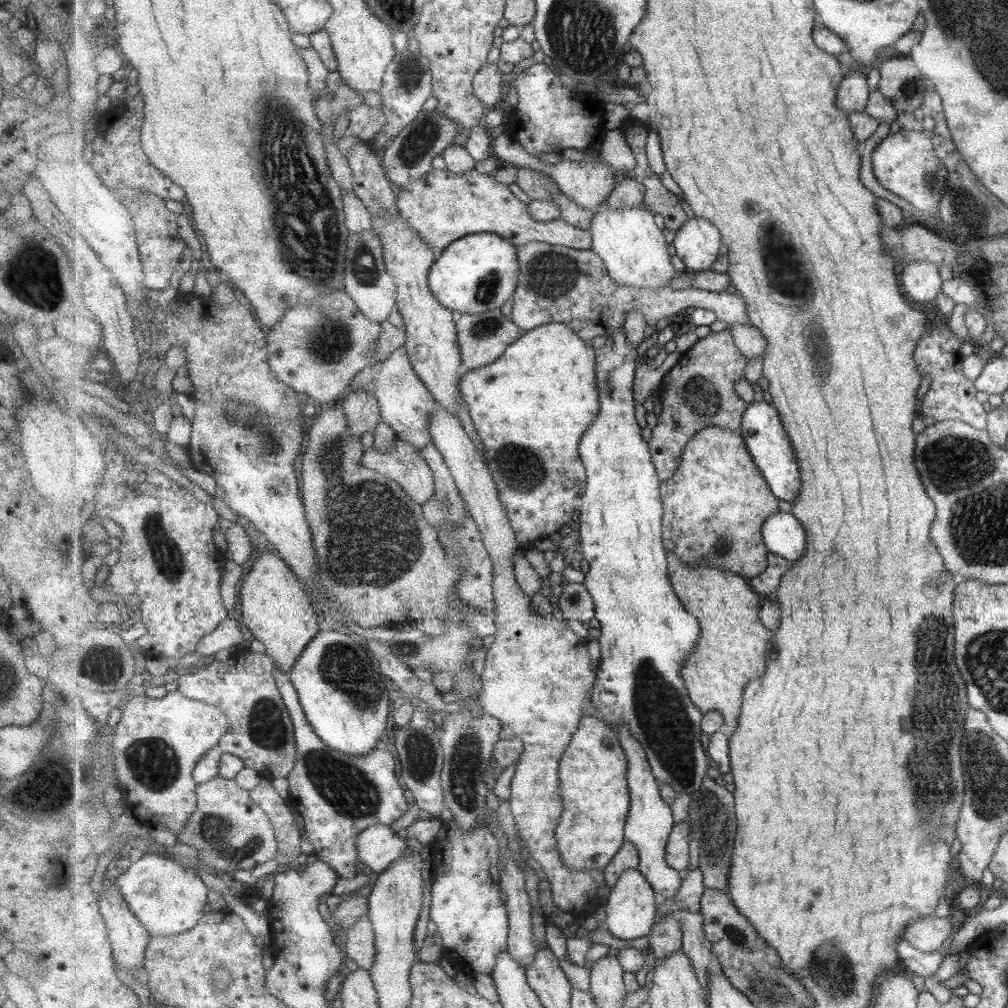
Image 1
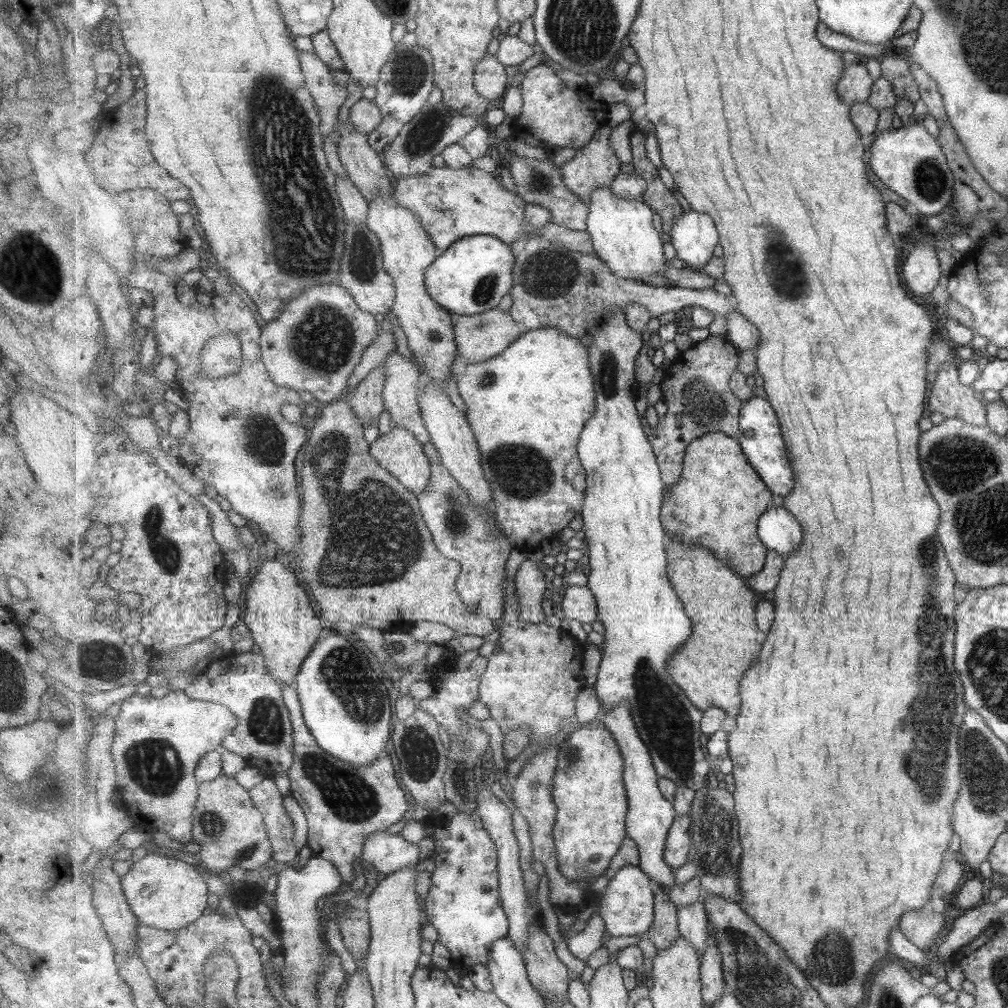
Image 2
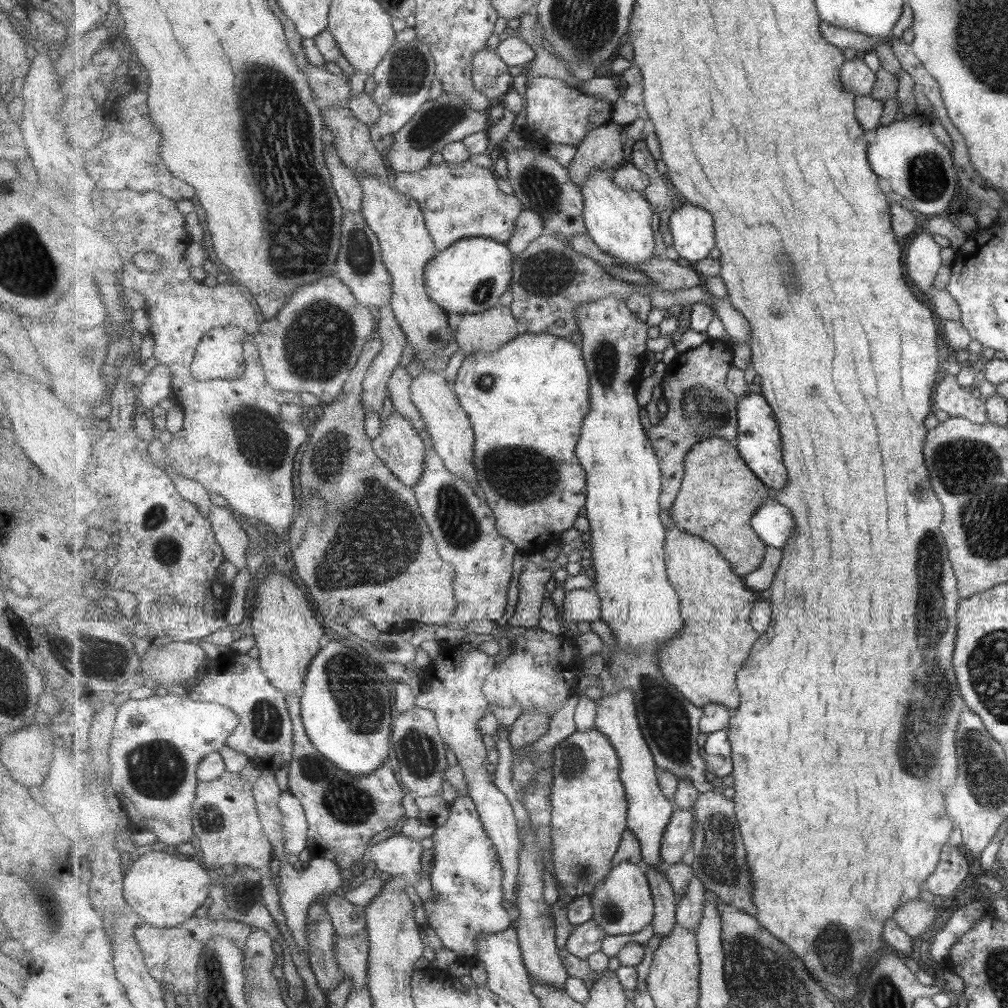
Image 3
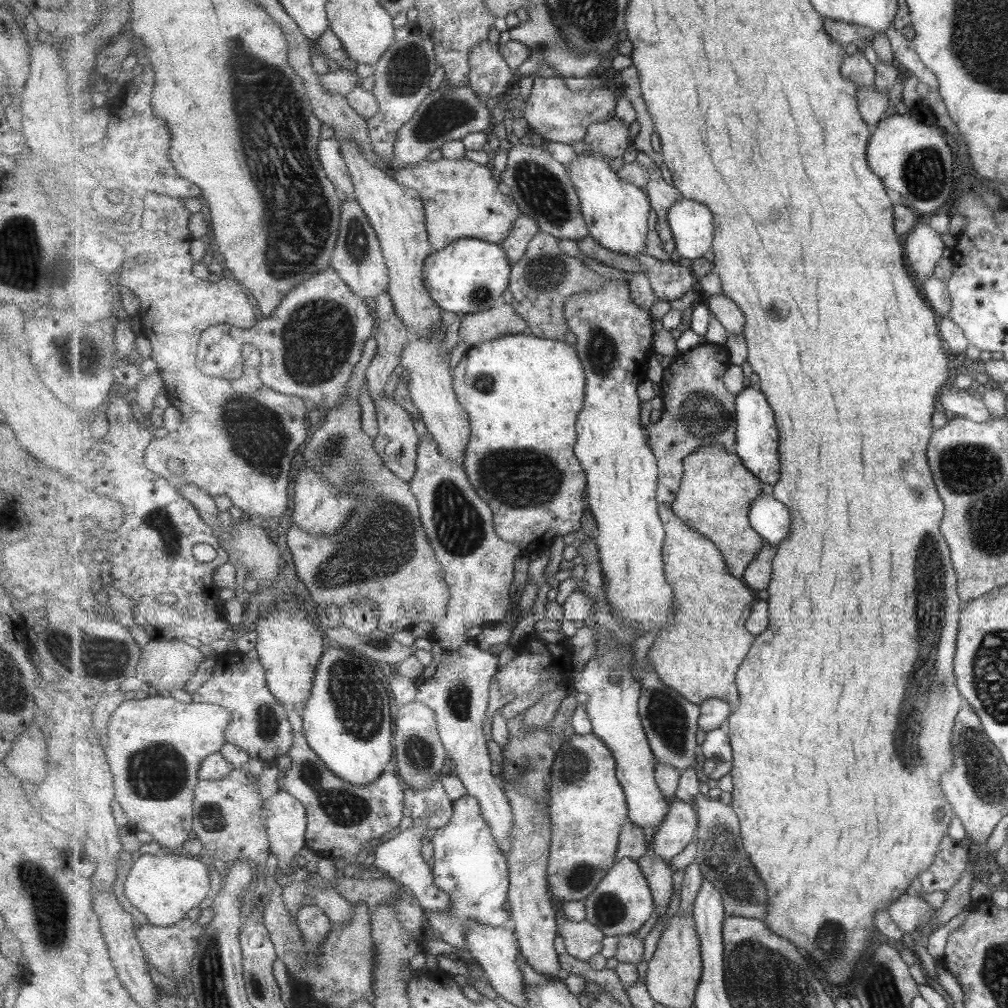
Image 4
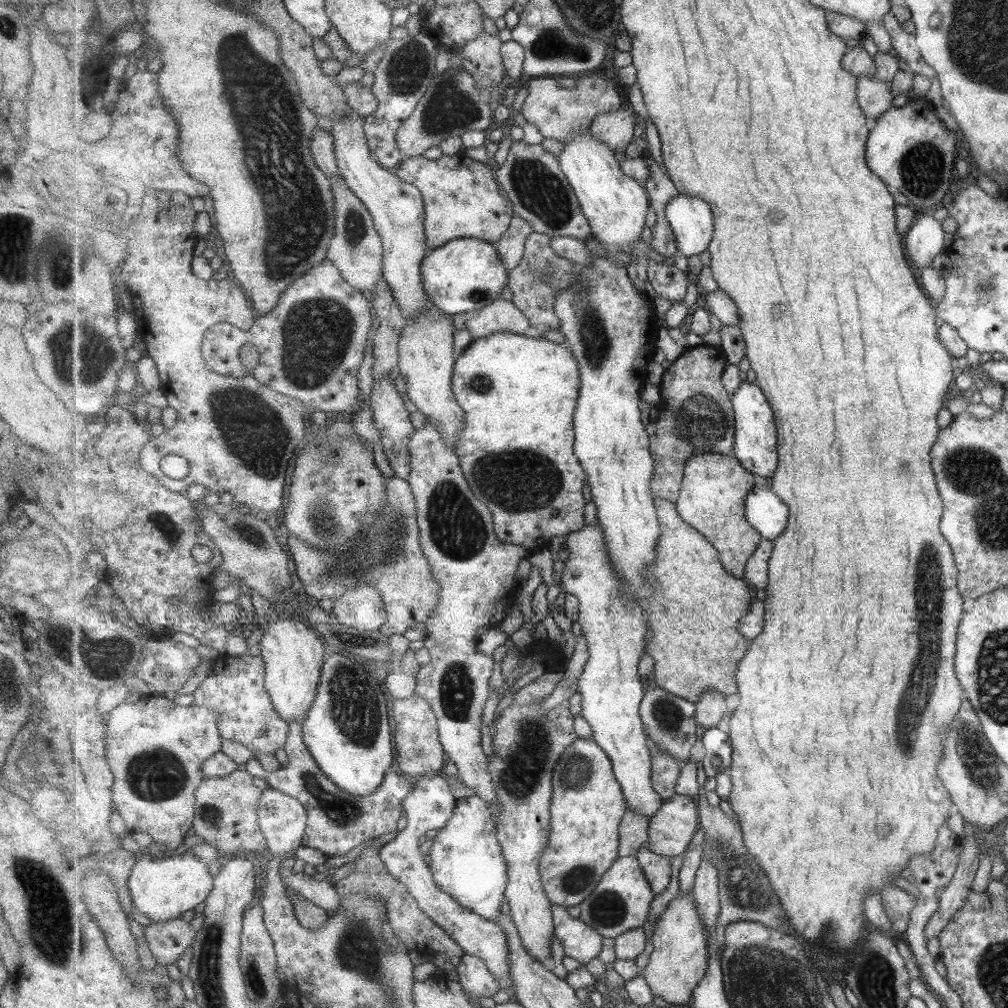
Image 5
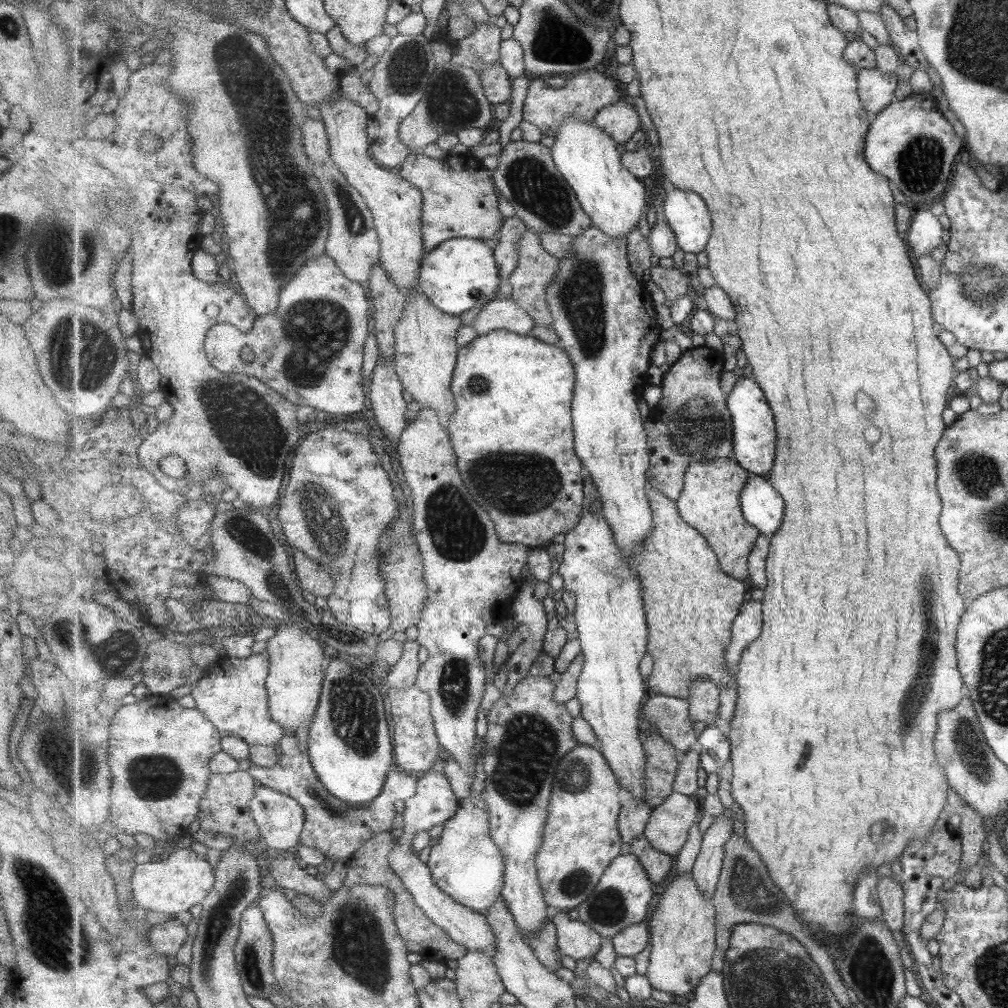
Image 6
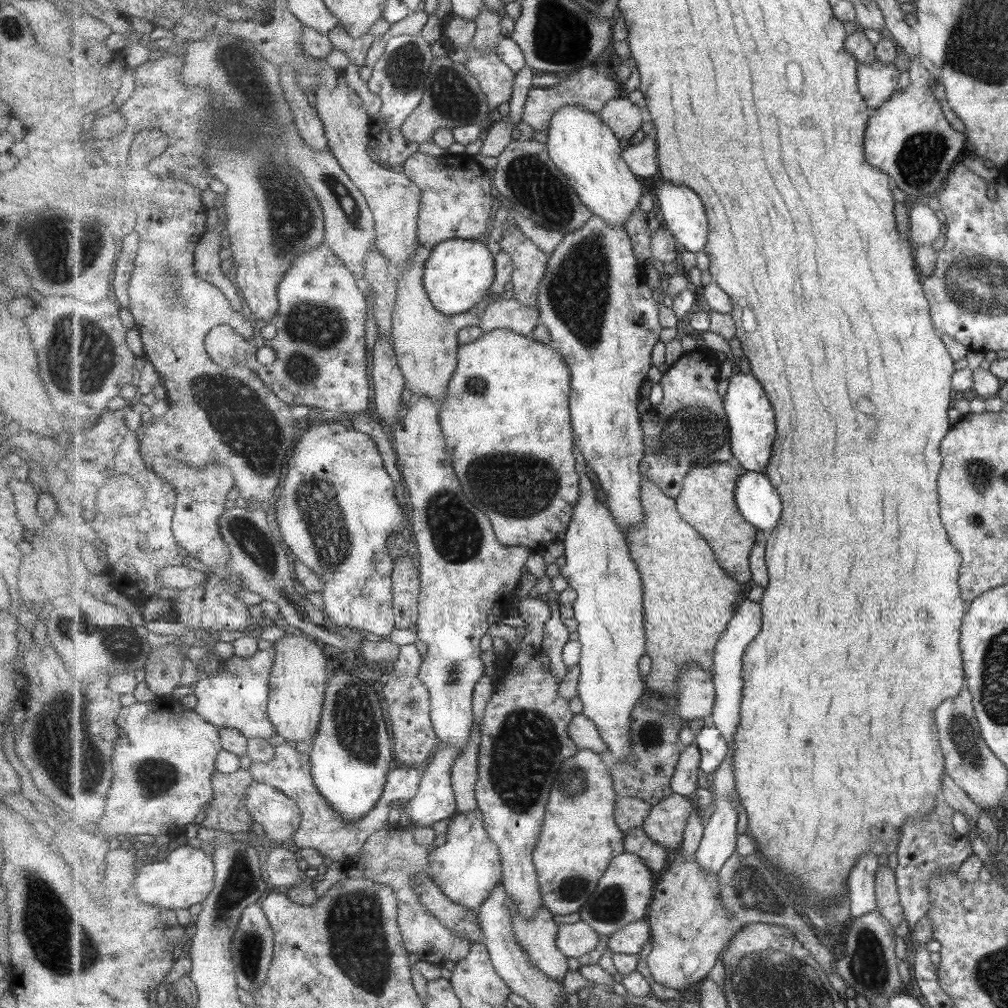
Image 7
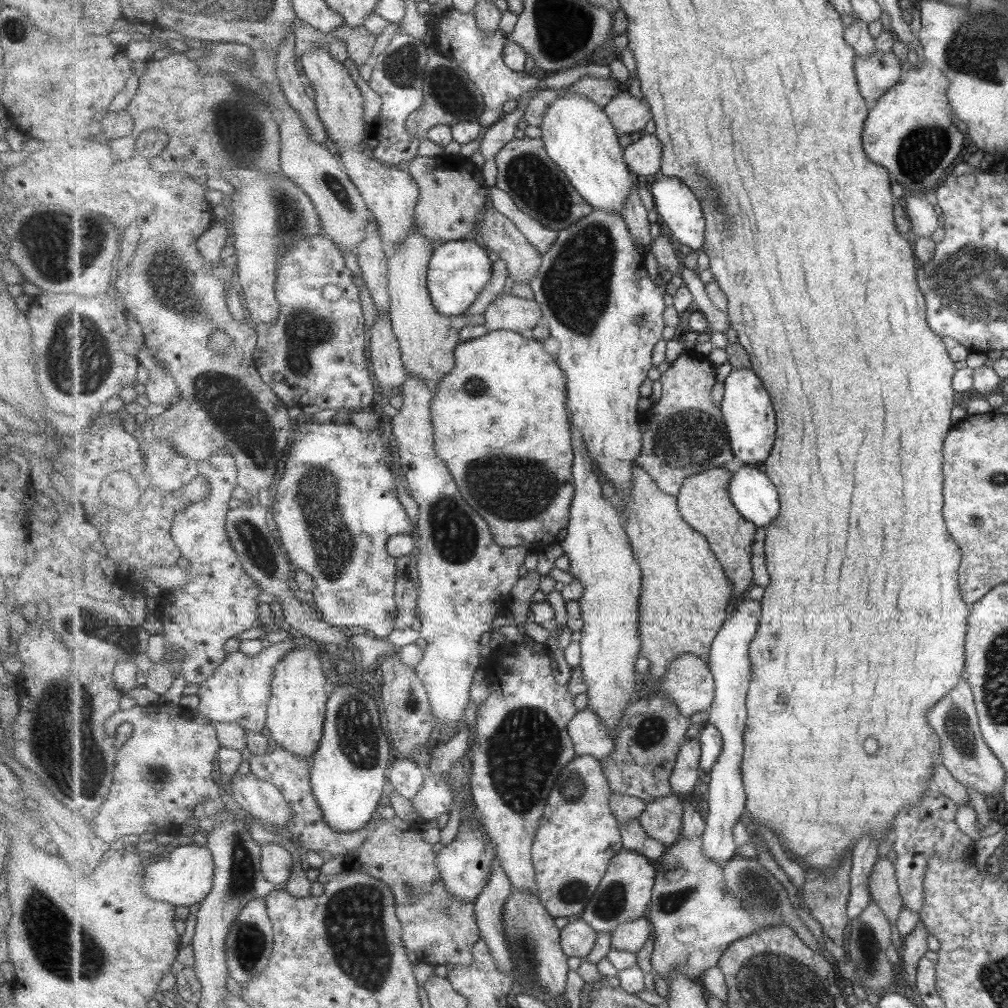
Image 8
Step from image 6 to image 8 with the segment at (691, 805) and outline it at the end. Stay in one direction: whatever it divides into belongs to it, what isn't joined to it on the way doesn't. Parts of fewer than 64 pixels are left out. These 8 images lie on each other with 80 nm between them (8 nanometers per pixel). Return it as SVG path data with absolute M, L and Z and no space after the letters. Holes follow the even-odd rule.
M679 796L657 799L647 804L647 810L640 816L640 823L647 834L664 845L671 847L683 838L685 807Z

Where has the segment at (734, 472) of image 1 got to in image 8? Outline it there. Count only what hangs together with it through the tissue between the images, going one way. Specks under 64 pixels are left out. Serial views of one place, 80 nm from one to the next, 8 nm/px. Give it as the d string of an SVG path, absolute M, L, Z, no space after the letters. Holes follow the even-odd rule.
M727 468L706 470L686 478L678 494L680 513L686 522L700 534L706 536L711 549L722 563L725 574L733 584L733 595L736 598L754 585L754 567L752 566L752 546L755 543L758 527L740 513L731 498L731 481L734 472Z

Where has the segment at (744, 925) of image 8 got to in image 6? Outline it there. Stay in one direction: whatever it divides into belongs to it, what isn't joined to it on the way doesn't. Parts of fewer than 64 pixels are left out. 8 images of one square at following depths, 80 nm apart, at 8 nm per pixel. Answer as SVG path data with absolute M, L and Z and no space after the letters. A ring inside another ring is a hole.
M675 870L663 886L661 899L650 920L651 953L645 975L651 981L653 988L673 994L674 1001L686 1000L692 996L699 983L714 968L714 954L718 949L716 916L717 909L713 898L702 895L698 883L695 882L694 874L692 872L680 874Z

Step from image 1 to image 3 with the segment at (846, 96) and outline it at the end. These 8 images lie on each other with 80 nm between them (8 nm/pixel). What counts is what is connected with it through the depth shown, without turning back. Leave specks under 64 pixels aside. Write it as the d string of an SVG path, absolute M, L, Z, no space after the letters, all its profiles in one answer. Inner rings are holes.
M862 55L847 61L842 69L845 90L856 96L867 96L875 89L875 72L864 62Z

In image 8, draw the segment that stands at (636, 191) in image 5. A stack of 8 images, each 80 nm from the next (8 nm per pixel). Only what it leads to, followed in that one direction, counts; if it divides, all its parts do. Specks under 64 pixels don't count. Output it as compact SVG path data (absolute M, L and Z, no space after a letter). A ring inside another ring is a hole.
M568 92L561 98L558 98L545 115L542 131L543 140L546 144L547 152L550 157L561 167L575 190L582 194L586 201L594 206L594 210L606 210L607 212L619 212L625 208L626 202L633 191L636 182L634 173L626 161L626 151L619 144L619 134L615 125L611 123L611 118L607 115L606 109L593 103L585 94L573 94Z

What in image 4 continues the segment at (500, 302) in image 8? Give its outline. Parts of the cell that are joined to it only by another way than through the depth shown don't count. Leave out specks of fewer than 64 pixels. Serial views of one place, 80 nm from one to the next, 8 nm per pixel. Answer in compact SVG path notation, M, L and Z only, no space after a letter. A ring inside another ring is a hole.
M504 303L503 306L462 316L459 337L460 340L465 340L471 349L486 341L522 334L527 327L527 320L514 306Z

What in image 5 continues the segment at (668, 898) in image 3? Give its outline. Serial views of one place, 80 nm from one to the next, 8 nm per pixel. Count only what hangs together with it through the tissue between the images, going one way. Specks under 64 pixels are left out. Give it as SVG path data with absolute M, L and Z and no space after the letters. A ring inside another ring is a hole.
M644 846L637 857L654 893L663 894L673 880L671 878L672 857L655 854L648 846Z

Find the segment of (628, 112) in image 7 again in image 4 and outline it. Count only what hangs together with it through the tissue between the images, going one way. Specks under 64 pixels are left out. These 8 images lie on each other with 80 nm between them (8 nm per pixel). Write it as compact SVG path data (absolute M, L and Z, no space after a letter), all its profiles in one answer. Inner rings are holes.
M617 118L611 119L609 122L601 122L592 124L589 128L586 137L583 140L582 146L586 152L594 152L594 154L602 154L607 161L613 158L619 158L625 154L625 150L629 148L632 141L629 138L629 124L618 120Z

